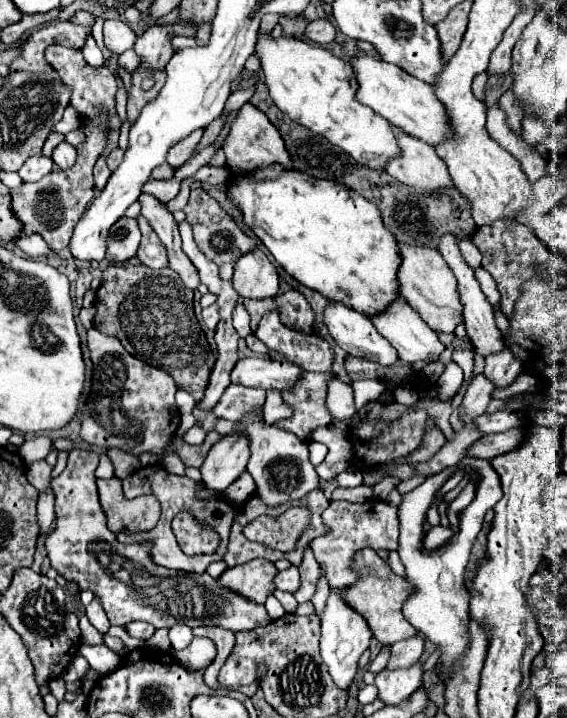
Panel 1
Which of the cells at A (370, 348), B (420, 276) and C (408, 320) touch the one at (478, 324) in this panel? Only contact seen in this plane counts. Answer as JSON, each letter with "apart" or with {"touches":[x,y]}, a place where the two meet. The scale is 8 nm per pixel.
{"A":"apart","B":{"touches":[456,281]},"C":"apart"}

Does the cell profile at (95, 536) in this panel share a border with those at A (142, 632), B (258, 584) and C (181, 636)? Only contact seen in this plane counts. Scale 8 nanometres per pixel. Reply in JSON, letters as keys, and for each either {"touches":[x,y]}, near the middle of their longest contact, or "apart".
{"A":{"touches":[142,621]},"B":{"touches":[237,594]},"C":{"touches":[182,623]}}

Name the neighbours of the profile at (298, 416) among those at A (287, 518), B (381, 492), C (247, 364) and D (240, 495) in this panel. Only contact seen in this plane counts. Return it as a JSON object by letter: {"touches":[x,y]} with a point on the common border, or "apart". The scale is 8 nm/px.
{"A":"apart","B":"apart","C":{"touches":[294,383]},"D":"apart"}

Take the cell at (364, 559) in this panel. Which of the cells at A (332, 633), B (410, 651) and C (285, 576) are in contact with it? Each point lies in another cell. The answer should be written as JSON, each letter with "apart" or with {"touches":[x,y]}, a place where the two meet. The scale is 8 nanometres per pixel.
{"A":{"touches":[356,611]},"B":{"touches":[403,639]},"C":"apart"}

